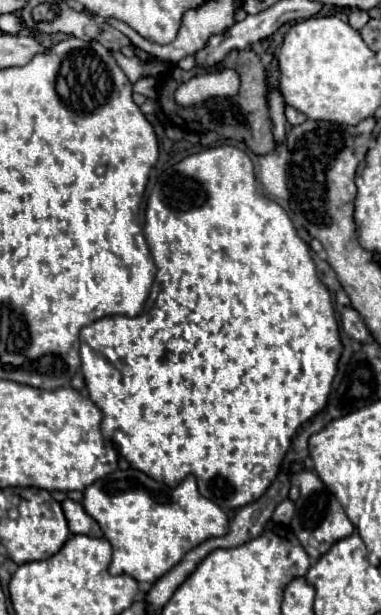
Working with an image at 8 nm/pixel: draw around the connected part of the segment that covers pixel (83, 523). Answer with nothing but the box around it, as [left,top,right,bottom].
[61,499,103,537]

